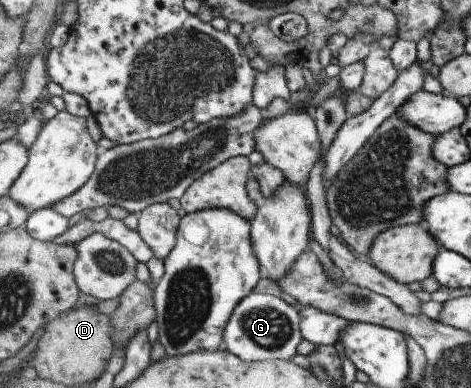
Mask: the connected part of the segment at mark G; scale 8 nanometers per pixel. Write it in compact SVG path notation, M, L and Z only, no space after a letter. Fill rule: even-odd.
M251 293L246 296L224 328L224 342L230 352L246 362L291 360L298 354L298 346L305 338L300 328L299 306L286 296Z

